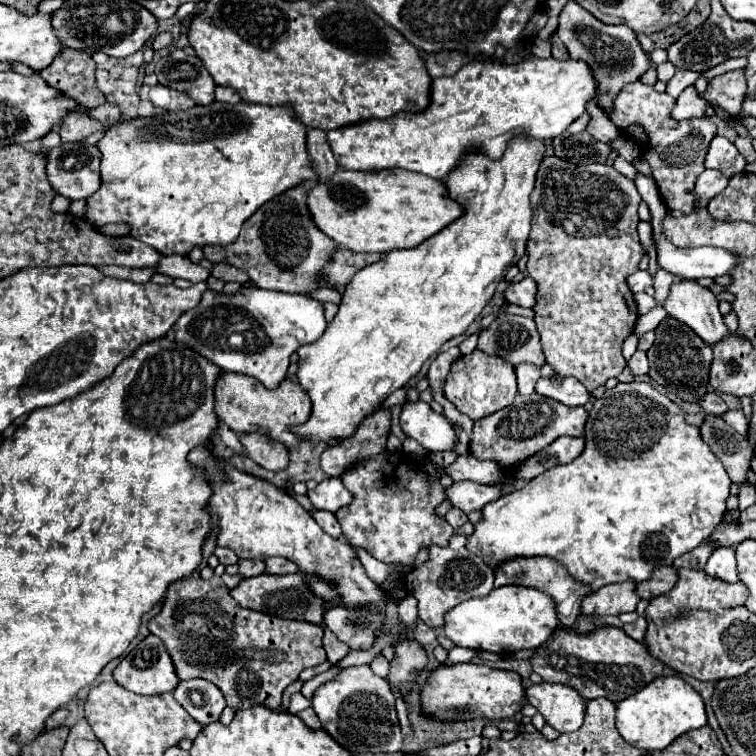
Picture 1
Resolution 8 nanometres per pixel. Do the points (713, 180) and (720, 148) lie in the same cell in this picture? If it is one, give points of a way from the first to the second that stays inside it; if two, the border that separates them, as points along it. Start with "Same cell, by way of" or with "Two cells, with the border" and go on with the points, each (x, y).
Two cells, with the border (706, 168), (710, 170), (720, 171), (723, 175), (725, 175), (726, 178), (729, 178)

